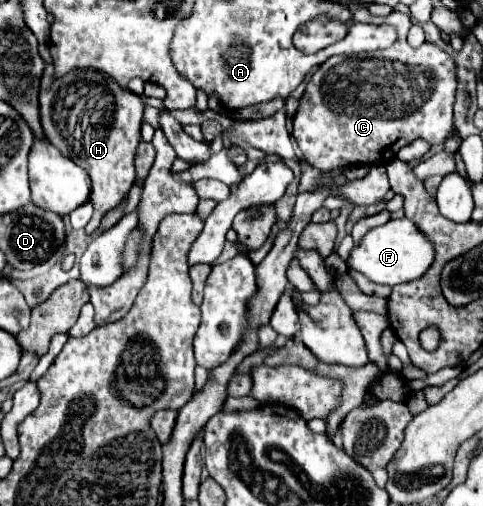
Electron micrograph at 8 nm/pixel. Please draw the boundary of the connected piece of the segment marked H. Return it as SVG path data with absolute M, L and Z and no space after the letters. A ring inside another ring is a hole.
M47 65L41 77L41 125L49 143L89 173L95 213L85 231L95 233L103 213L117 207L135 181L135 151L141 141L145 103L141 95L121 89L97 69L77 69L65 77L53 77L53 71L53 65Z

